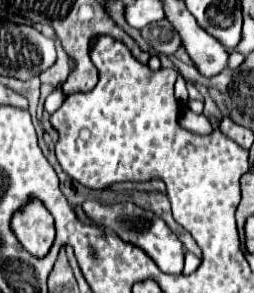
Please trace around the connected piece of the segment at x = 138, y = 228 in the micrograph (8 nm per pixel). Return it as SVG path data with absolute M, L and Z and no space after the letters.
M86 201L86 203L82 205L82 209L84 209L84 213L86 213L98 227L110 229L110 231L116 233L122 241L132 243L132 245L144 249L144 253L146 253L164 273L170 273L170 275L182 273L182 267L184 267L184 249L182 249L182 243L180 243L180 239L170 231L170 227L164 223L164 219L158 217L156 213L142 209L142 207L134 205L132 201L128 201L128 203L114 203L114 205L104 205L104 203L100 203L100 201Z

